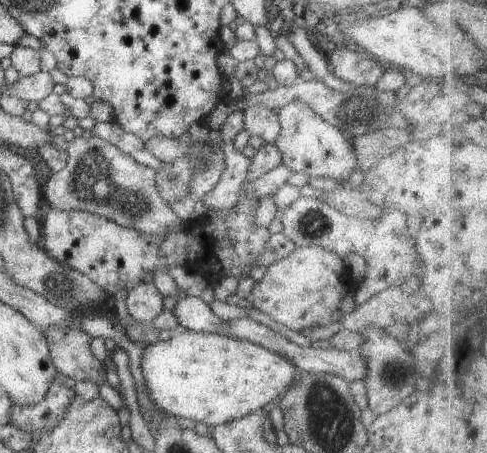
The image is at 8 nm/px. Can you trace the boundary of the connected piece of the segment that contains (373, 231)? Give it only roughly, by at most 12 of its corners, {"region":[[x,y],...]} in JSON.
{"region":[[301,195],[278,217],[297,248],[361,255],[375,295],[415,269],[401,211],[349,217]]}

